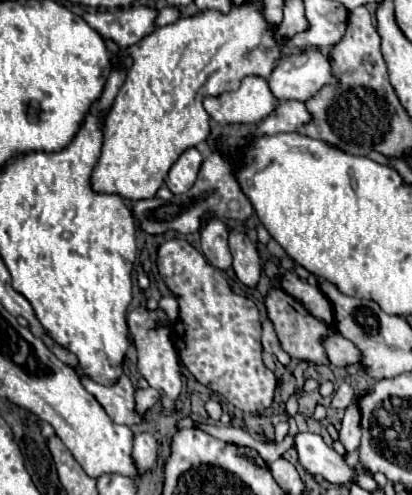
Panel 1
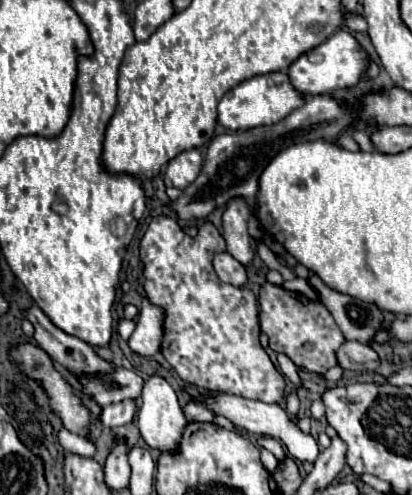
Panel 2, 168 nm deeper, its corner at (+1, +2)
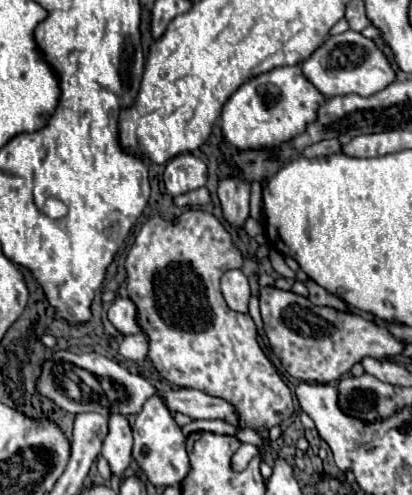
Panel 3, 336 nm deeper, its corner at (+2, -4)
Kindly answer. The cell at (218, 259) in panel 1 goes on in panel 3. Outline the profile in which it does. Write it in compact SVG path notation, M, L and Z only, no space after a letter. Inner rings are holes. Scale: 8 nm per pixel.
M229 270L229 272L225 272L223 278L221 278L221 290L223 290L225 302L227 302L227 306L231 310L243 312L243 314L249 312L251 290L249 290L247 276L241 270Z

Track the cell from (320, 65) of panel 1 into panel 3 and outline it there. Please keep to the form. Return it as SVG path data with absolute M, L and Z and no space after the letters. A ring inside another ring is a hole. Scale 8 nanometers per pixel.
M355 30L329 36L307 60L301 62L301 68L307 80L311 80L315 88L327 98L343 94L373 96L381 92L381 88L387 88L391 82L395 82L395 70L385 52L371 38L365 38Z

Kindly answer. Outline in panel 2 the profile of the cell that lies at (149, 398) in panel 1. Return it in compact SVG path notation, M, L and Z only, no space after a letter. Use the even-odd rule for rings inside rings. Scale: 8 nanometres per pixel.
M128 398L126 402L116 402L116 404L110 404L110 406L102 408L100 420L108 428L124 426L124 424L130 424L132 422L132 418L136 414L136 408L138 408L138 400Z

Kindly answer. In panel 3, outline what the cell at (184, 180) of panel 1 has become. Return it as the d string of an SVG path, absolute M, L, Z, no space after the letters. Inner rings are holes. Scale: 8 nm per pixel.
M191 152L179 154L167 162L163 172L163 182L169 196L181 196L185 192L197 190L207 182L207 166L201 158Z

